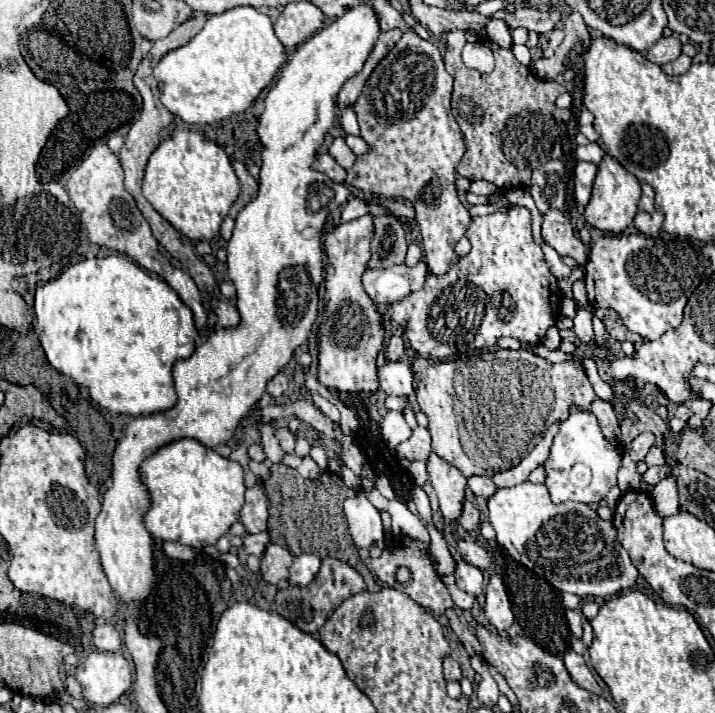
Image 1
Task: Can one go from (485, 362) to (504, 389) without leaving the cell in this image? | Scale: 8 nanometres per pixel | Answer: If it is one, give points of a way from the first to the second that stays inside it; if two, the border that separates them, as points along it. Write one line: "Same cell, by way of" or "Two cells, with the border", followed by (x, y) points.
Same cell, by way of (487, 381)

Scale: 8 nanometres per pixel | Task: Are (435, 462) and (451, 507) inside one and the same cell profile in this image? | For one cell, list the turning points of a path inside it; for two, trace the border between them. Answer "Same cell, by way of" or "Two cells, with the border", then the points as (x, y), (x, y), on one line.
Same cell, by way of (445, 485)

